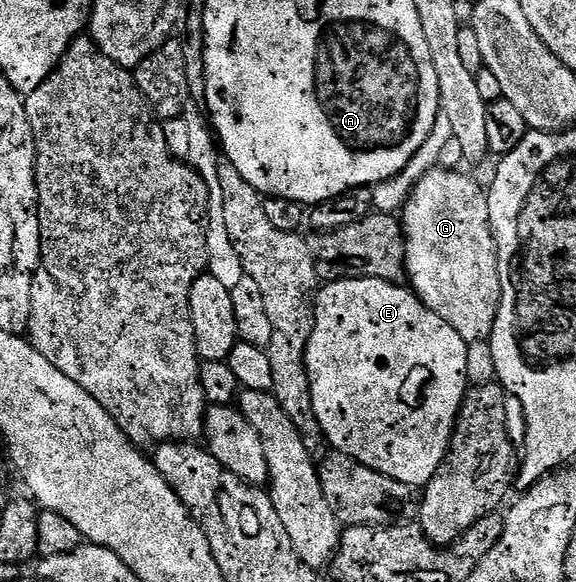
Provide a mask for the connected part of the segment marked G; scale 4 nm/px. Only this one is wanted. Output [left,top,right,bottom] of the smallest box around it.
[399,166,502,344]

